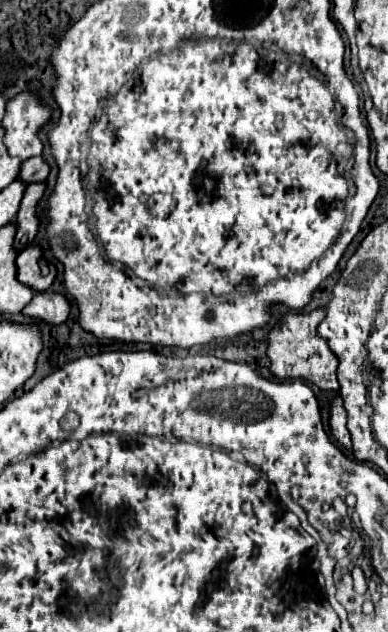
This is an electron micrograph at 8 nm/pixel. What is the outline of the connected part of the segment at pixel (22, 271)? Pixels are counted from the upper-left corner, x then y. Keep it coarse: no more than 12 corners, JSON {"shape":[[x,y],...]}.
{"shape":[[29,244],[17,256],[17,278],[37,292],[57,278],[43,274],[41,244]]}

